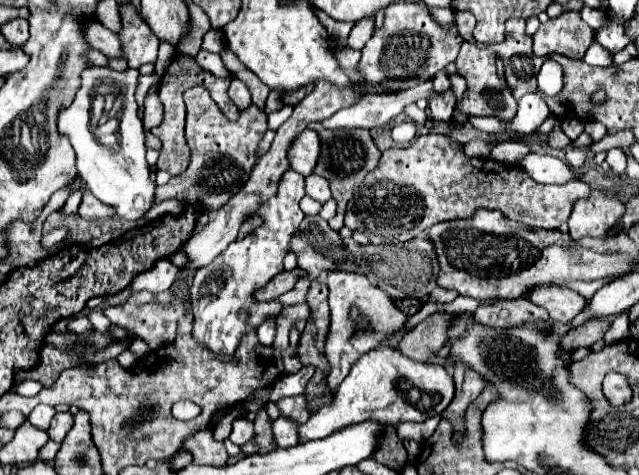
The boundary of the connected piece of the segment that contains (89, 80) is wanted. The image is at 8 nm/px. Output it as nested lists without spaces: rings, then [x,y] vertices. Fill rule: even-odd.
[[[90,66],[80,76],[82,82],[72,104],[58,112],[58,132],[70,140],[76,152],[78,176],[100,202],[114,206],[122,220],[142,218],[152,206],[156,188],[148,178],[150,168],[144,150],[144,130],[134,100],[136,78],[138,70],[132,68],[116,72],[106,66]],[[94,98],[102,98],[106,104],[96,104]]]

